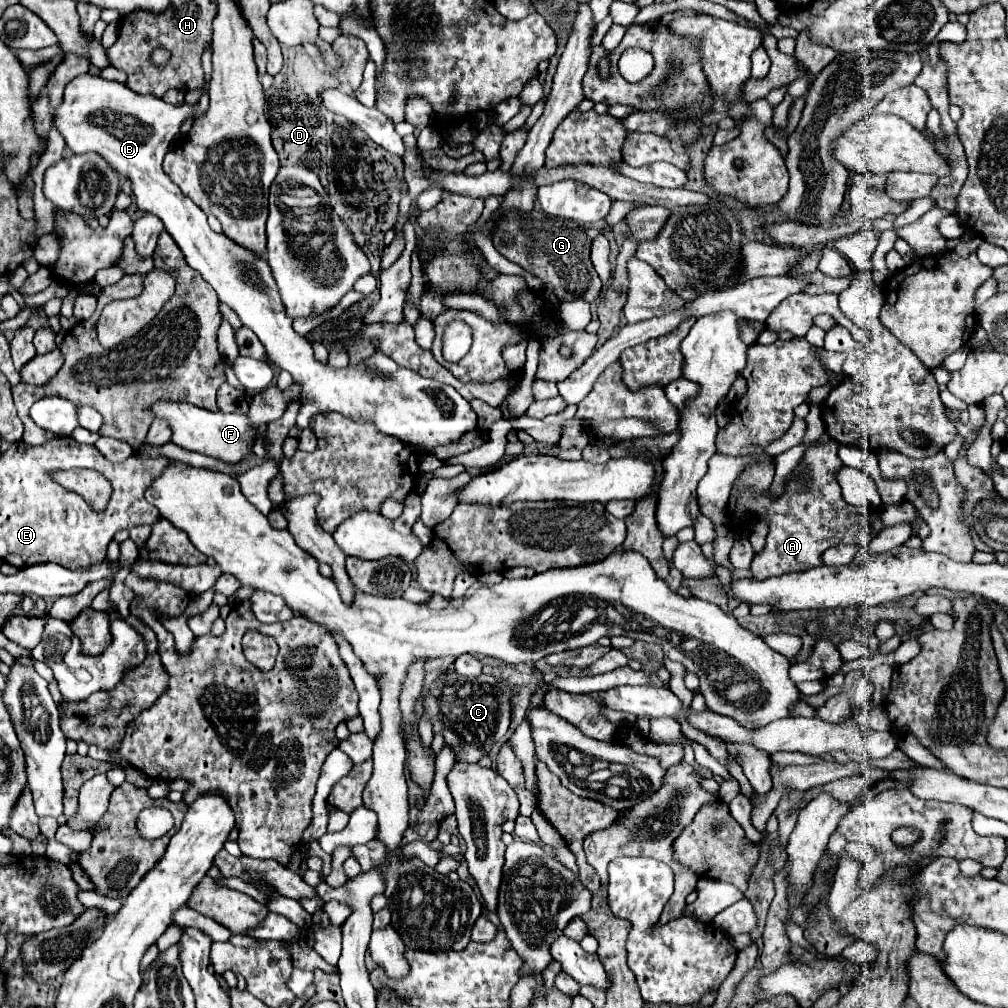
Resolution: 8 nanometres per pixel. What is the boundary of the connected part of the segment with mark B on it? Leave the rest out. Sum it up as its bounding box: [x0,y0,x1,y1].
[54,74,478,450]

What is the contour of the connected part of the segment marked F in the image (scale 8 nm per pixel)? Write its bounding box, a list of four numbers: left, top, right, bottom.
[152,402,260,466]

